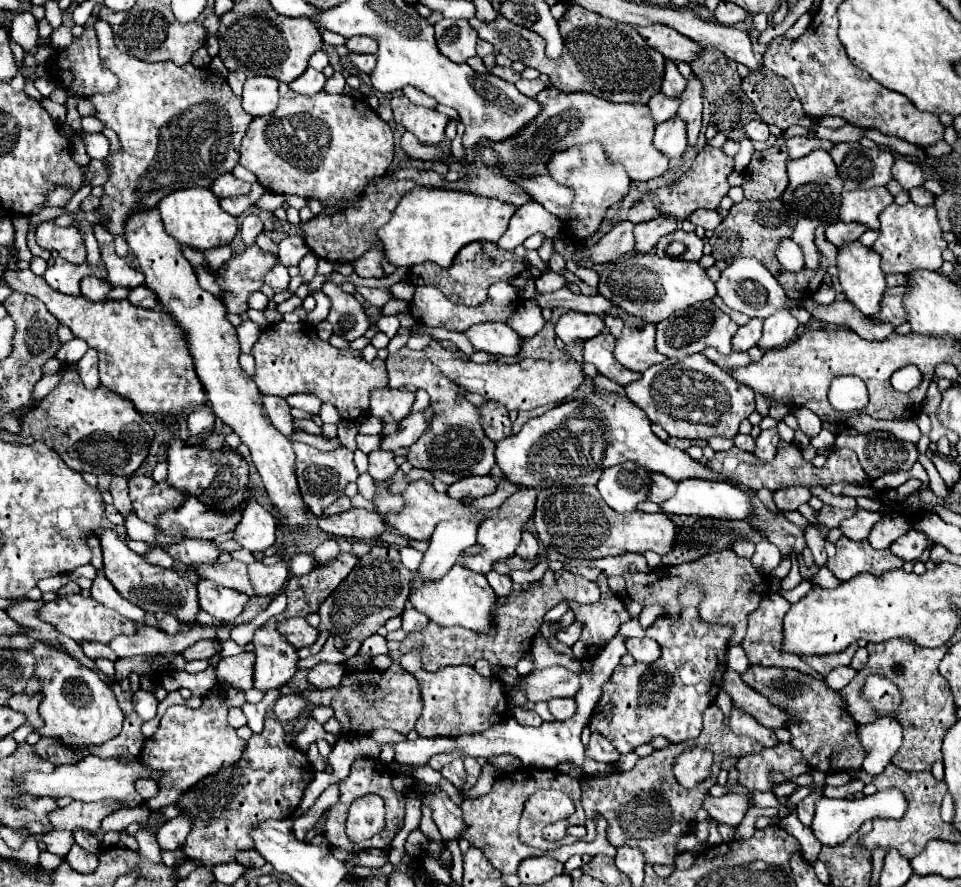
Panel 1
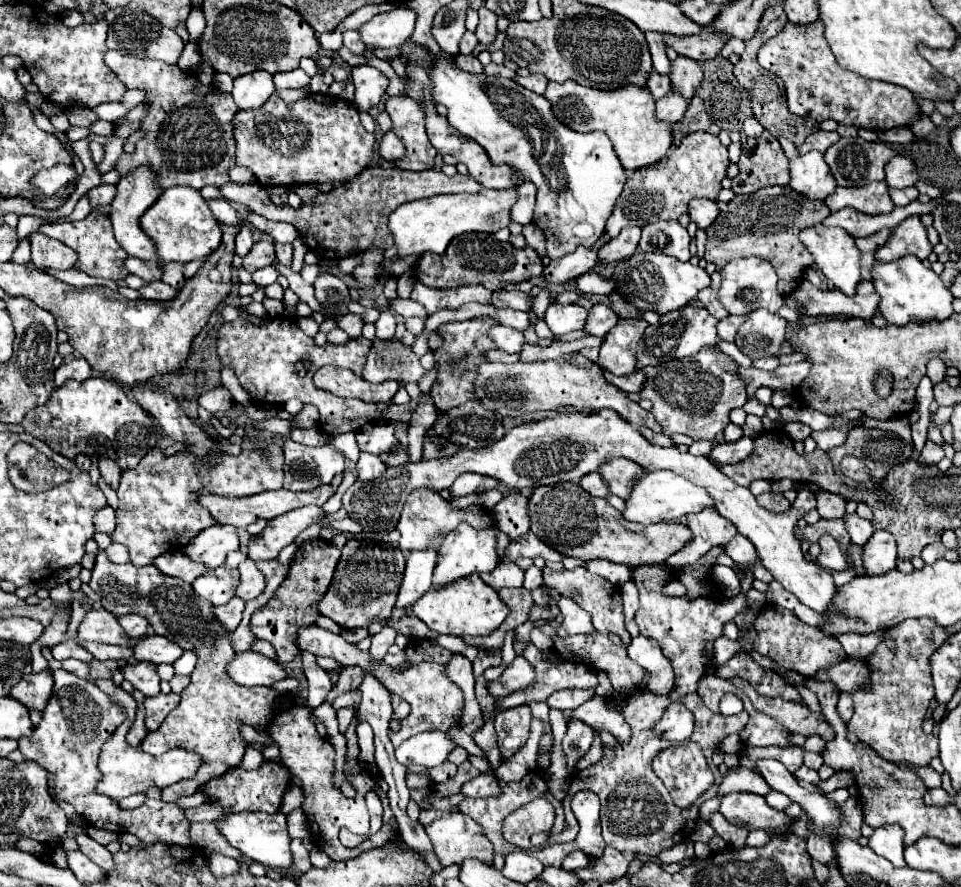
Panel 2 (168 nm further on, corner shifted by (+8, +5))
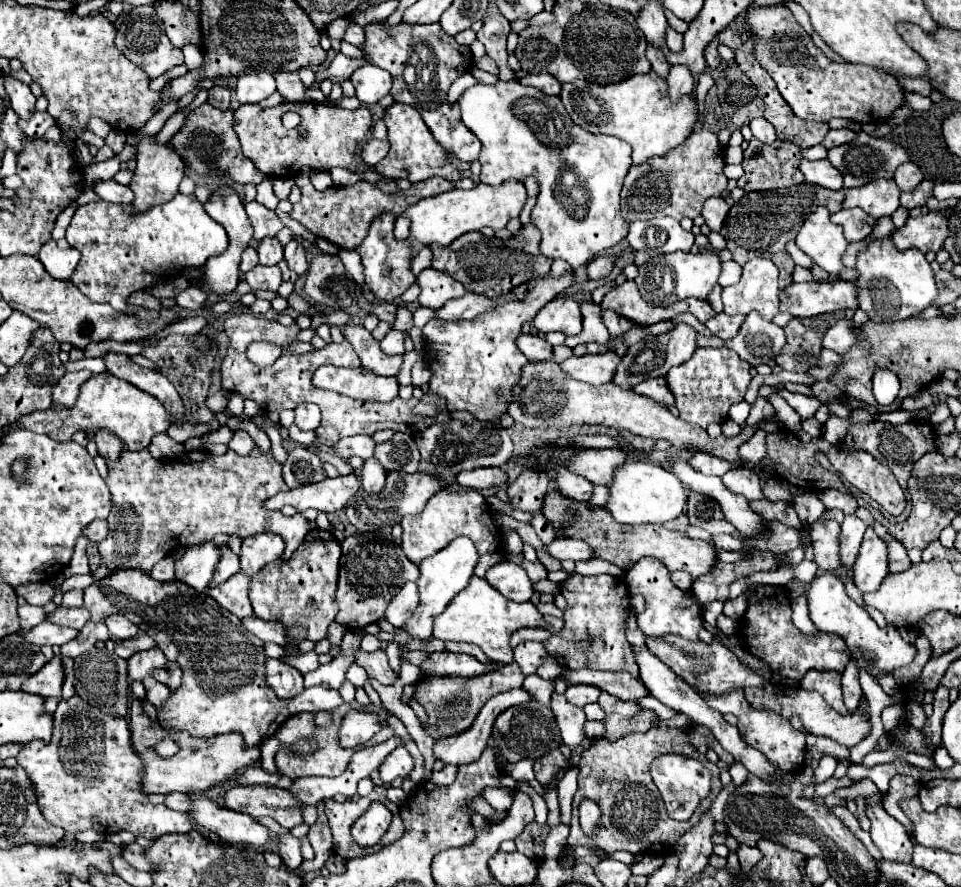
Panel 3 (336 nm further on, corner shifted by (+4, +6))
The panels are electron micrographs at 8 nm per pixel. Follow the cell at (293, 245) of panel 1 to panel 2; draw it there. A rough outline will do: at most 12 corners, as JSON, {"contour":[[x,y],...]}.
{"contour":[[275,245],[277,261],[291,267],[293,245]]}

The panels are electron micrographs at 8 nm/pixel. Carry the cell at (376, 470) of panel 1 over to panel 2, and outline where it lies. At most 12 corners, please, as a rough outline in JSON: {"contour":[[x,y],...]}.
{"contour":[[361,453],[359,481],[379,479],[387,469],[379,455]]}

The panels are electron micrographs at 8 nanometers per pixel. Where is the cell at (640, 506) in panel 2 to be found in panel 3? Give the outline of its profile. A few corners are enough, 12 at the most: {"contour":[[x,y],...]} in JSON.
{"contour":[[643,460],[621,466],[605,508],[617,522],[665,524],[689,492]]}

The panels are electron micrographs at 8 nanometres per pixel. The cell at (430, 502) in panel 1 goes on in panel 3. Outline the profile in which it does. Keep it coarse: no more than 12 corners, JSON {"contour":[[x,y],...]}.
{"contour":[[441,490],[407,514],[401,548],[415,564],[469,536],[481,554],[501,532],[483,494]]}

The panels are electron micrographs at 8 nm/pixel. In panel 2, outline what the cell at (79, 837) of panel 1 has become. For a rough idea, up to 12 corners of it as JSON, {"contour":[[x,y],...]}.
{"contour":[[79,833],[79,849],[101,869],[113,871],[113,855],[107,847]]}

